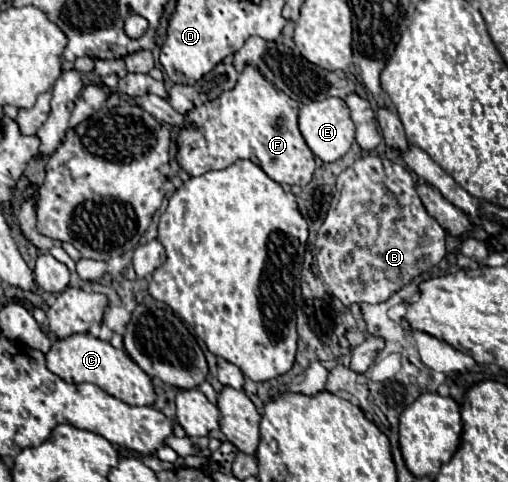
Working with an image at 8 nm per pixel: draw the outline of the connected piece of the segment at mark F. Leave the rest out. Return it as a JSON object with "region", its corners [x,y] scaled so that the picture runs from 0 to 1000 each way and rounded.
{"region":[[[486,137],[459,187],[364,237],[392,270],[356,270],[348,286],[348,332],[356,332],[364,357],[396,365],[411,353],[439,353],[470,328],[490,328],[549,382],[604,386],[620,357],[620,332],[585,266],[585,237],[589,216],[581,207],[549,191],[502,137]]]}

